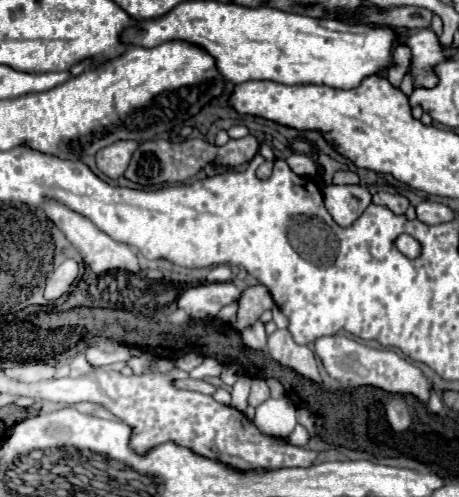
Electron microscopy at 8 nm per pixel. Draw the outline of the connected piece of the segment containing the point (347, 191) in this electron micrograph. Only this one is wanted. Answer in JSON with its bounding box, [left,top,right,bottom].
[324,186,370,226]

